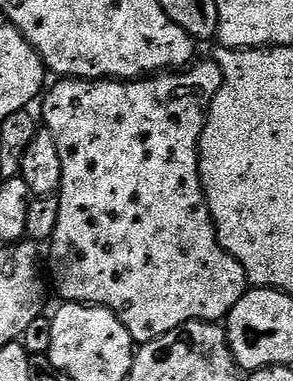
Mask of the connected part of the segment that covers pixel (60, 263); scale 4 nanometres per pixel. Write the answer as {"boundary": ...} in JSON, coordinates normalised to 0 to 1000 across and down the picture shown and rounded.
{"boundary":[[[737,157],[713,163],[662,160],[642,178],[621,181],[614,189],[539,189],[519,199],[488,205],[461,205],[451,210],[321,210],[314,205],[208,205],[181,228],[171,223],[150,239],[147,265],[137,270],[140,299],[150,339],[174,346],[174,357],[188,357],[188,378],[201,388],[201,420],[215,436],[215,472],[208,475],[208,496],[195,533],[201,535],[201,588],[188,588],[188,609],[174,633],[164,638],[167,654],[167,698],[160,688],[160,709],[181,717],[181,751],[195,759],[195,772],[208,787],[222,793],[287,793],[307,803],[355,803],[358,811],[386,822],[386,827],[413,843],[420,861],[433,861],[433,871],[454,887],[457,900],[478,903],[512,898],[543,882],[556,882],[570,871],[584,871],[597,861],[611,861],[642,845],[737,845],[751,848],[782,827],[788,808],[802,808],[802,798],[816,798],[816,787],[829,780],[840,761],[853,759],[850,727],[829,714],[829,703],[816,693],[816,682],[802,682],[768,654],[758,651],[741,630],[741,601],[727,585],[727,572],[713,562],[713,538],[700,522],[700,496],[686,480],[686,428],[679,423],[679,375],[686,370],[686,349],[700,333],[700,304],[713,294],[713,278],[727,268],[727,255],[747,241],[747,231],[761,220],[761,189],[751,168]]]}

